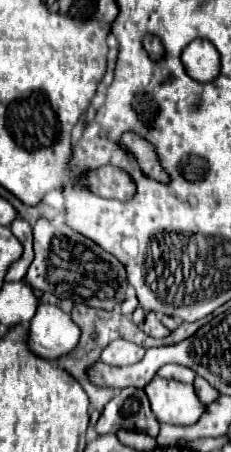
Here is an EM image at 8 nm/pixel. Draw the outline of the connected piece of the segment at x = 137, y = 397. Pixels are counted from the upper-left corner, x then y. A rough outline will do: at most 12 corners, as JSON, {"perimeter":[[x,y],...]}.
{"perimeter":[[122,388],[94,432],[134,430],[158,436],[142,388]]}

